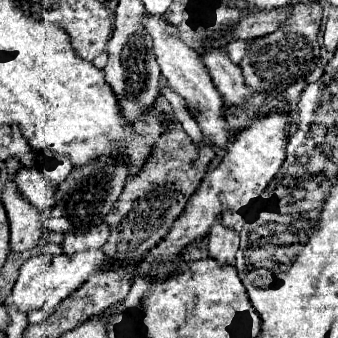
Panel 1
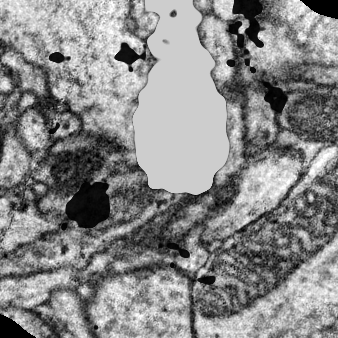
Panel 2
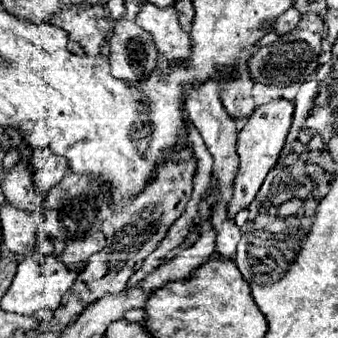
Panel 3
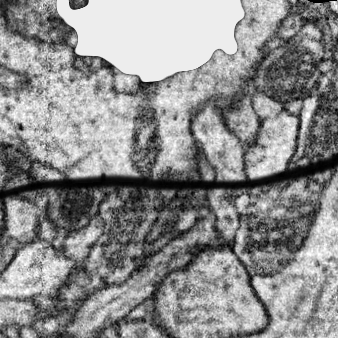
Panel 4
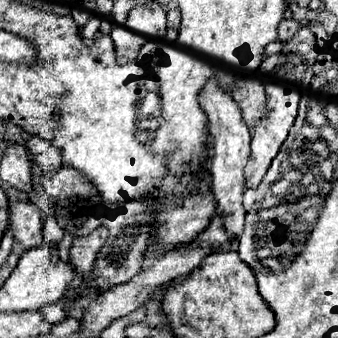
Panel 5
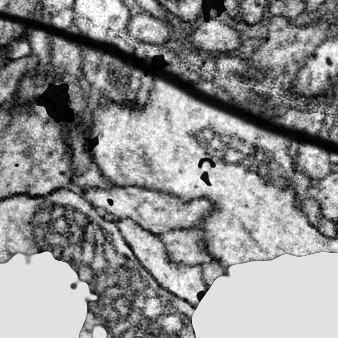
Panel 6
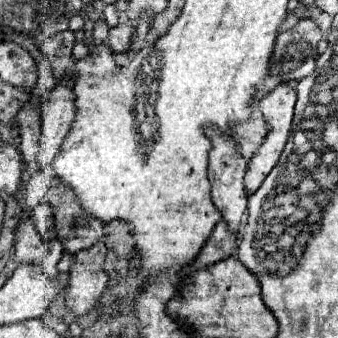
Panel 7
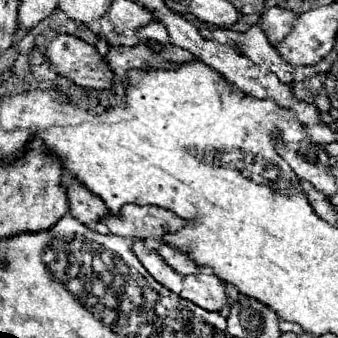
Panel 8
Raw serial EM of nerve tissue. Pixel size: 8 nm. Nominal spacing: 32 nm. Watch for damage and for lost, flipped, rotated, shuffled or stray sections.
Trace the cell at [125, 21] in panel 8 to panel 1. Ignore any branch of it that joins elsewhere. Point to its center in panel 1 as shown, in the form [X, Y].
[26, 227]

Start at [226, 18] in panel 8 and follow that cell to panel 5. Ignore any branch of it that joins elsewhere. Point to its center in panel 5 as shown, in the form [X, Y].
[15, 168]

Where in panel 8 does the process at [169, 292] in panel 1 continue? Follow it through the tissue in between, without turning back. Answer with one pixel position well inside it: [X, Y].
[26, 196]

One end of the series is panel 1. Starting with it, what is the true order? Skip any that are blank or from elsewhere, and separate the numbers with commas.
1, 2, 3, 4, 5, 6, 7, 8

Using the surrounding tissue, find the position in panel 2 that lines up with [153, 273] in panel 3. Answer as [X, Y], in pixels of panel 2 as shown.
[116, 258]

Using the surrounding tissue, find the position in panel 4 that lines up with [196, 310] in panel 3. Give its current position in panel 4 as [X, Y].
[193, 296]

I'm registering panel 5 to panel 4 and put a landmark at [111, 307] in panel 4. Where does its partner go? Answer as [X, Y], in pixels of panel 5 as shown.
[115, 307]

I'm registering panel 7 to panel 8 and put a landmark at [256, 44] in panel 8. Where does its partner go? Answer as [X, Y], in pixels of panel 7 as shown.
[27, 115]

